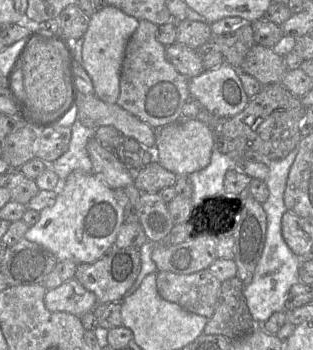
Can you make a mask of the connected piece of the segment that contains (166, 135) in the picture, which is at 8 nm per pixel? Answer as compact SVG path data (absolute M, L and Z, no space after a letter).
M180 119L155 130L155 161L176 176L189 176L206 168L214 150L214 134L210 125L199 120Z

